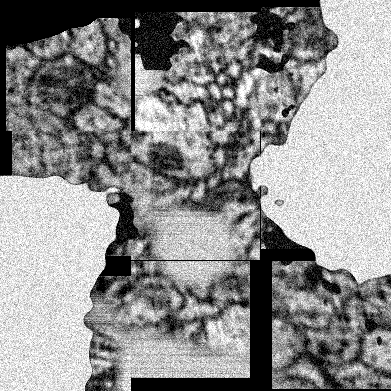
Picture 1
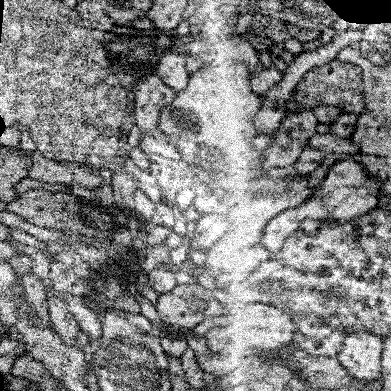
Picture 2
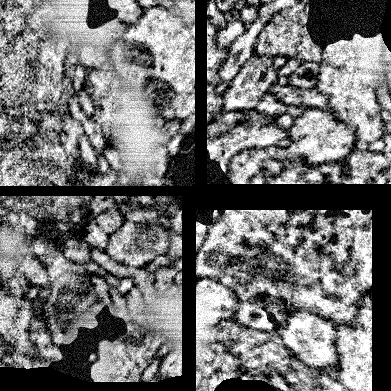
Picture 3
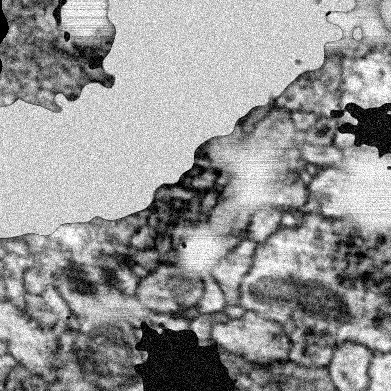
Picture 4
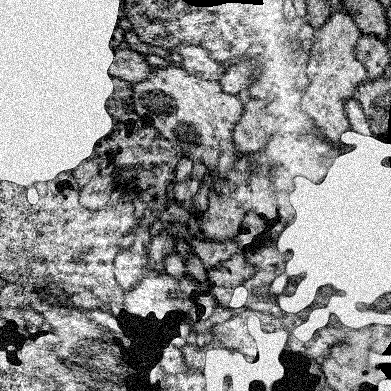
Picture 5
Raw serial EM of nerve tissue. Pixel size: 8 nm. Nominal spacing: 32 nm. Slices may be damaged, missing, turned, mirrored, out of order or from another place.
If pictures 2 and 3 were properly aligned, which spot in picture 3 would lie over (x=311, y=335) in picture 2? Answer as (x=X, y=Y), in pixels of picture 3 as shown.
(x=249, y=308)

